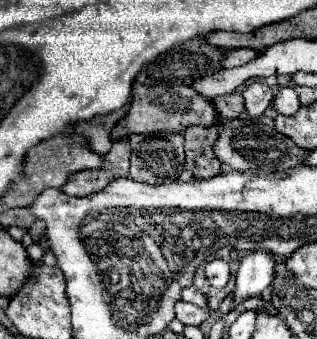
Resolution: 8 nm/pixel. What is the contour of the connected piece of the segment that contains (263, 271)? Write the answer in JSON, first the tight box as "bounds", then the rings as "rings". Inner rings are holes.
{"bounds":[234,248,276,304],"rings":[[[262,248],[248,252],[244,256],[236,274],[236,290],[234,290],[236,304],[244,302],[256,292],[264,292],[270,286],[274,278],[274,264],[276,264],[276,256]]]}

